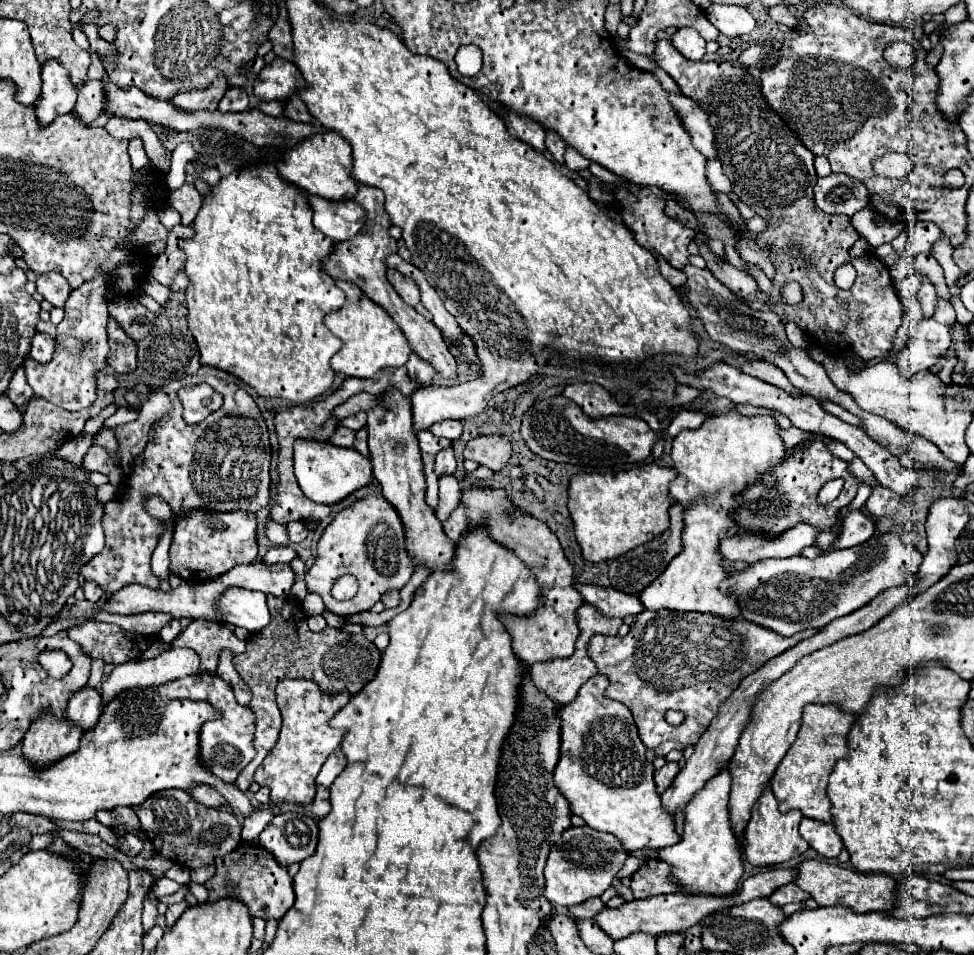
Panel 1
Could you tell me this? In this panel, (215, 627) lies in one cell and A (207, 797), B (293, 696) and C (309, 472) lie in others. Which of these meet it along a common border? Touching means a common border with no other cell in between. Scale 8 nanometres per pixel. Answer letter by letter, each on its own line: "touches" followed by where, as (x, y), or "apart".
A: apart
B: apart
C: apart

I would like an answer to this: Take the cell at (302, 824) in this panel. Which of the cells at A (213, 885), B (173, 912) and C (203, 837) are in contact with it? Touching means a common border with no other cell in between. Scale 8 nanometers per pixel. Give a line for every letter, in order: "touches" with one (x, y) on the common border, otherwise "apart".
A: touches (272, 856)
B: apart
C: apart

